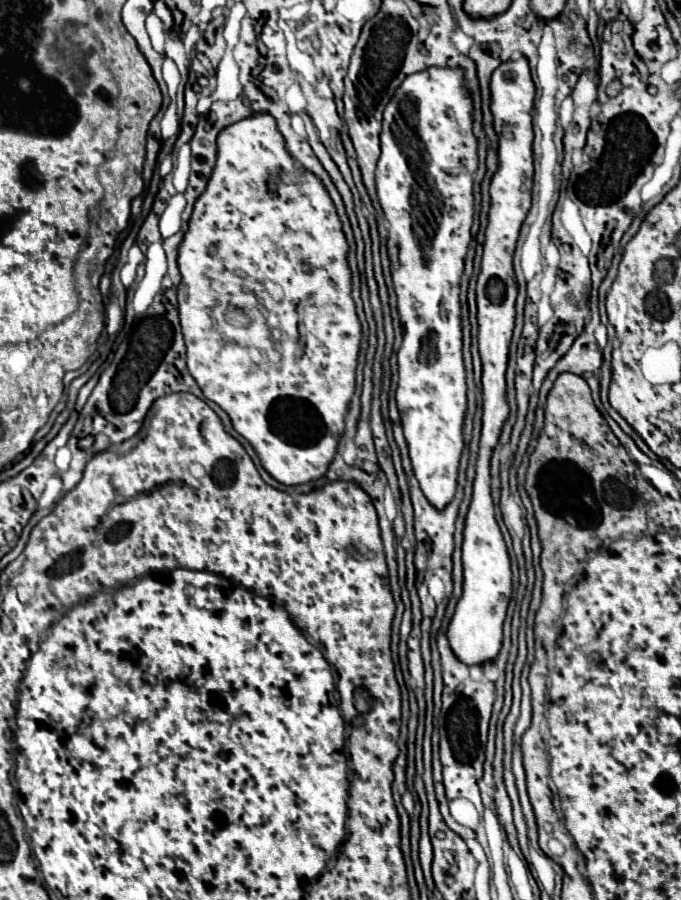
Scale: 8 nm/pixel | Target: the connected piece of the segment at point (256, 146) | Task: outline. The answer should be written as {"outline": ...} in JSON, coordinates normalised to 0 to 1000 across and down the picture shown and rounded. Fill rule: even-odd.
{"outline":[[[374,126],[369,130],[360,130],[357,134],[348,134],[336,141],[330,141],[319,150],[319,181],[307,197],[304,210],[286,223],[286,232],[278,243],[278,254],[260,279],[260,294],[266,301],[266,314],[260,319],[260,337],[263,337],[260,343],[263,343],[263,357],[266,357],[272,383],[275,383],[275,410],[280,414],[280,419],[289,423],[289,428],[295,430],[298,439],[307,446],[319,448],[336,461],[342,477],[369,492],[386,521],[416,539],[442,539],[442,537],[454,537],[454,534],[474,530],[495,503],[498,488],[507,479],[507,461],[512,457],[512,448],[521,437],[521,410],[524,410],[524,397],[527,397],[527,386],[530,386],[530,359],[527,359],[527,352],[521,346],[521,334],[515,330],[515,299],[510,292],[510,281],[512,281],[512,272],[510,272],[507,259],[501,254],[501,246],[495,241],[492,228],[489,228],[480,210],[474,208],[468,197],[463,197],[457,190],[451,190],[451,188],[445,188],[442,192],[433,190],[430,174],[421,170],[419,154],[407,143],[404,130],[398,130],[395,126]],[[404,190],[407,192],[416,190],[416,194],[407,197],[410,201],[404,201],[401,212],[395,212],[392,199],[398,194],[404,194]],[[345,299],[357,299],[363,303],[363,310],[345,308],[345,303],[342,303]],[[383,312],[407,314],[416,321],[416,334],[410,334],[410,337],[404,337],[398,332],[386,334],[383,332],[383,321],[386,321]],[[354,328],[380,328],[380,332],[374,332],[374,334],[380,334],[380,337],[374,337],[374,341],[380,343],[377,346],[380,359],[377,359],[377,354],[374,354],[374,359],[360,357],[354,363],[351,348],[360,346],[360,348],[366,348],[366,352],[374,348],[372,339],[366,339],[366,337],[360,337],[354,343]]]}

